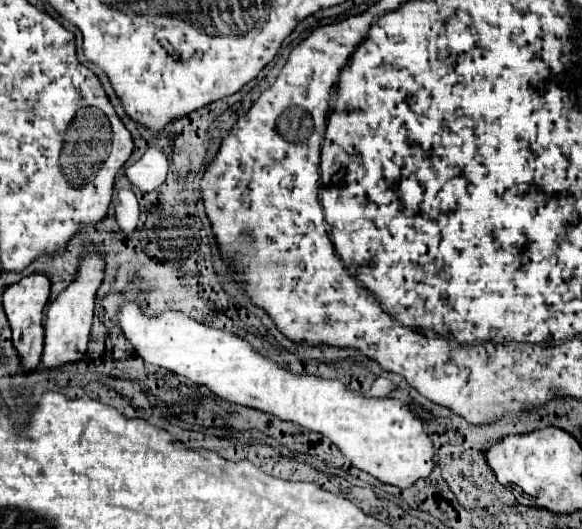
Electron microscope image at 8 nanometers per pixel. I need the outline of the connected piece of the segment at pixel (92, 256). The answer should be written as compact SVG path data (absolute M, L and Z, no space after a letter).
M90 250L84 254L80 262L80 272L76 280L58 296L58 300L50 302L44 324L46 338L44 338L44 354L42 354L42 366L46 370L84 360L86 346L90 340L90 328L92 328L94 294L102 284L102 276L104 276L104 258L98 252Z

